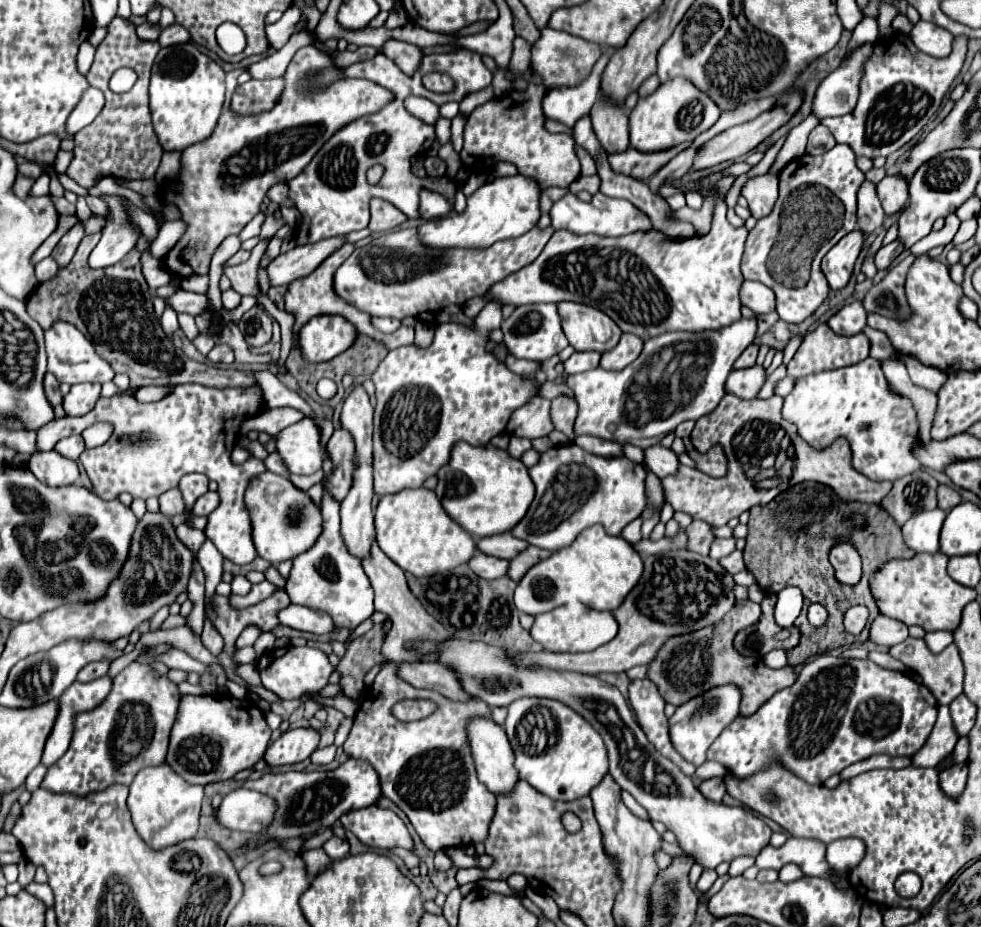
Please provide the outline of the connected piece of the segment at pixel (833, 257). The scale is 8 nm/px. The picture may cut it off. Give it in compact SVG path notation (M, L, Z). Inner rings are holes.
M855 229L853 233L845 235L837 245L833 245L829 253L823 257L821 267L833 291L843 289L849 283L853 265L861 253L861 247L863 247L863 233Z

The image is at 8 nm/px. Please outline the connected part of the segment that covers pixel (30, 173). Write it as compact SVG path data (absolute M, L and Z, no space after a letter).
M25 161L18 166L18 173L33 179L37 179L43 173L43 169L41 170L41 166L37 163Z

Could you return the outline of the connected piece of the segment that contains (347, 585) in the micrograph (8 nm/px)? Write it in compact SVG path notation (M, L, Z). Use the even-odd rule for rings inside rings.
M323 491L321 513L323 513L323 533L309 551L293 559L293 569L287 577L285 591L291 597L291 603L325 611L333 617L337 627L345 627L353 631L359 623L369 619L371 613L375 611L373 609L373 587L369 585L369 577L365 577L361 561L351 557L341 541L339 501L333 499L327 491Z

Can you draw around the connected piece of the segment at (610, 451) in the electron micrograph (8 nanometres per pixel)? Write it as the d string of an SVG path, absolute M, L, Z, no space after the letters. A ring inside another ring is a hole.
M575 437L575 443L593 455L623 457L623 445L615 443L615 441L605 441L605 439L597 439L597 437Z

